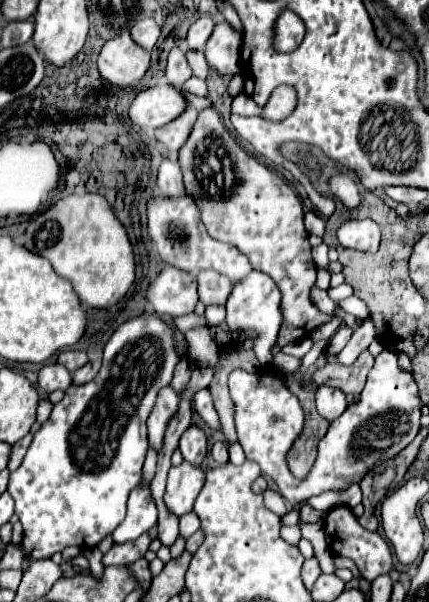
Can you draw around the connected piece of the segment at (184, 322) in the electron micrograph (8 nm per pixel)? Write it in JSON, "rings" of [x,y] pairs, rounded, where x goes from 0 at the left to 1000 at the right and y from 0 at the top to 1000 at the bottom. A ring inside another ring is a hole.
{"rings":[[[443,520],[443,523],[429,523],[429,527],[410,527],[401,540],[406,540],[406,547],[434,553],[438,547],[448,547],[448,543],[457,543],[457,540],[480,540],[480,533],[476,533],[476,527]]]}

